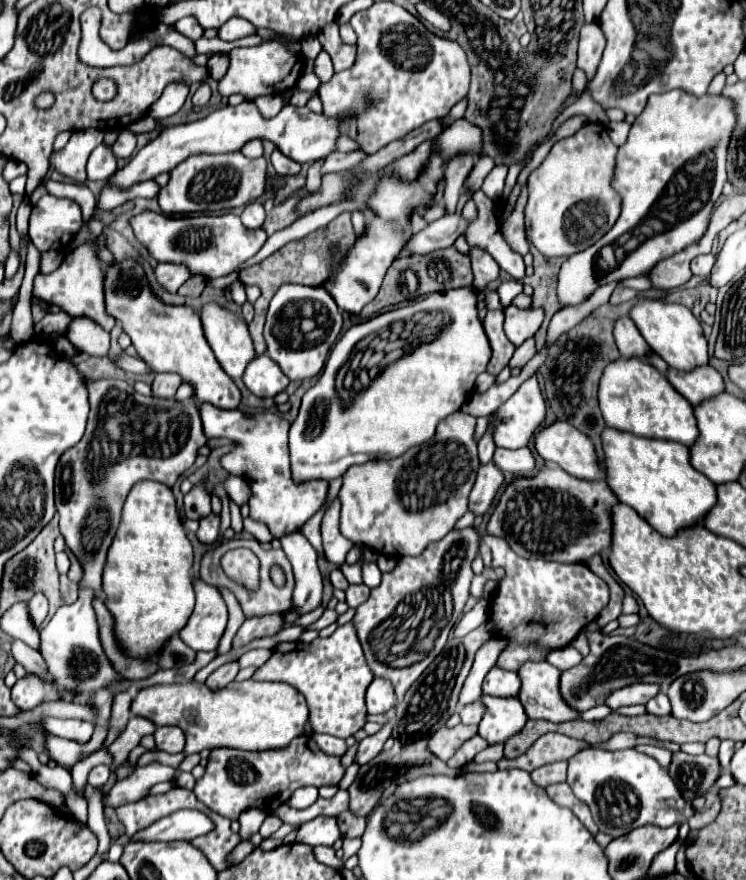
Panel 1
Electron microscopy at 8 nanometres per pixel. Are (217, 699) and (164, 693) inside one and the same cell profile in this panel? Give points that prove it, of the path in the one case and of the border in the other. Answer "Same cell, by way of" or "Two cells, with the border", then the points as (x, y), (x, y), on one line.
Same cell, by way of (211, 706), (187, 691)

